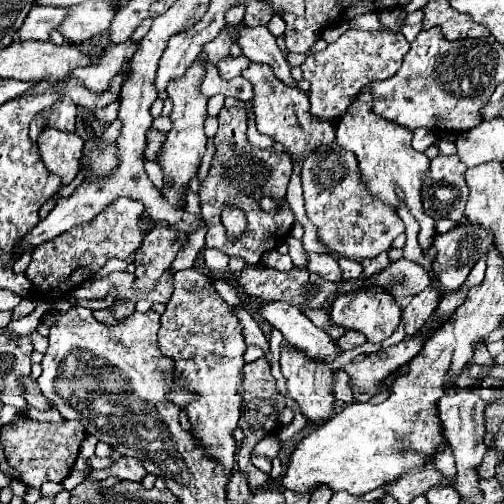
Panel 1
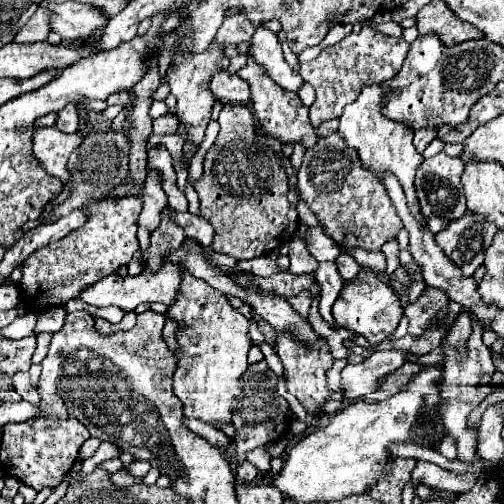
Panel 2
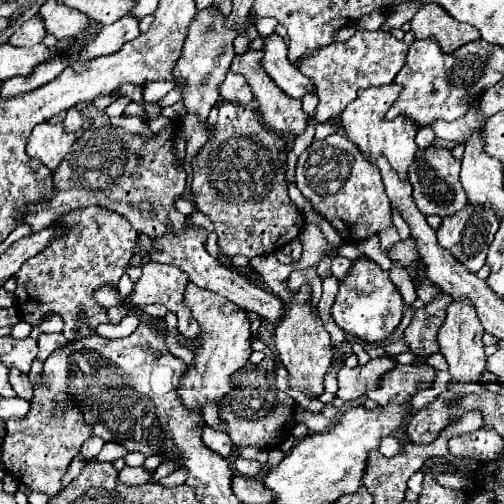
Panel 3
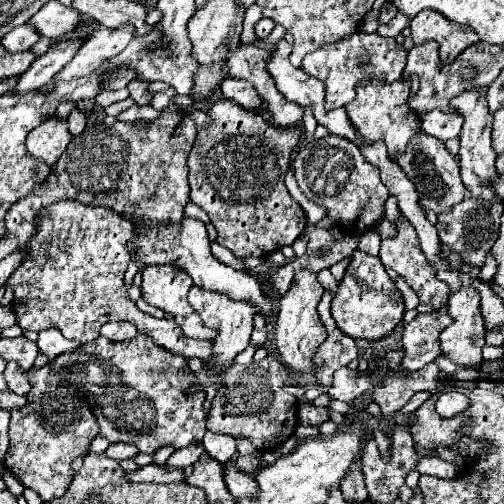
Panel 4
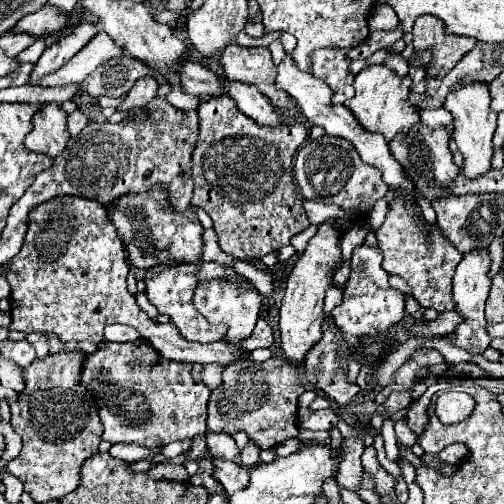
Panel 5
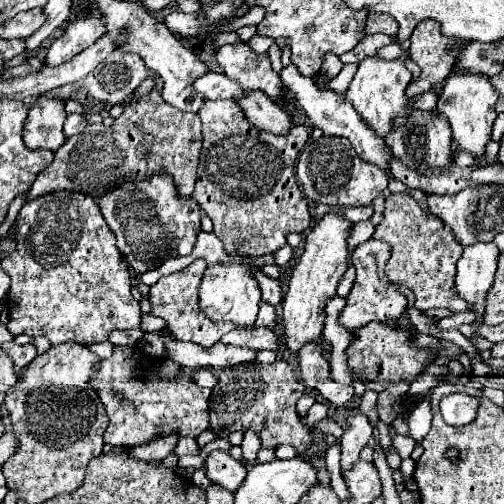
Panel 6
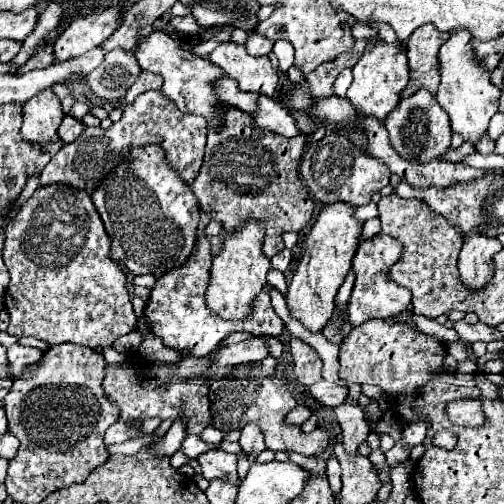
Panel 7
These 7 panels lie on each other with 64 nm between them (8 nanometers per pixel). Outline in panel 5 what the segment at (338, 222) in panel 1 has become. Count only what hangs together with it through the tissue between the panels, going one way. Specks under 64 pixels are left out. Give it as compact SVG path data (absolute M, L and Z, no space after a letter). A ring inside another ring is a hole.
M322 136L318 140L308 138L294 162L294 176L300 192L316 202L332 202L344 210L358 212L358 222L366 220L374 202L388 192L388 184L382 180L382 172L364 164L354 146L336 136Z

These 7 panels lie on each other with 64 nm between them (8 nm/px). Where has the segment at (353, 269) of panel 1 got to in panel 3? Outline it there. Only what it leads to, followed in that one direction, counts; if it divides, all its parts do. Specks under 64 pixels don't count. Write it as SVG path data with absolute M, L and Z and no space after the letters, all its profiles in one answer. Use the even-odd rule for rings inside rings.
M336 256L332 260L332 274L338 278L338 280L344 280L344 276L348 274L348 268L352 266L352 260L344 258L344 256Z

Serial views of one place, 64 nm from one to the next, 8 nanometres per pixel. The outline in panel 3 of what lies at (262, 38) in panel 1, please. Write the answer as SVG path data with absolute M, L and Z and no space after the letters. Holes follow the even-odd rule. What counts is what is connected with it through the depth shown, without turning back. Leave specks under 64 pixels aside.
M272 34L264 42L266 46L264 46L262 66L284 94L288 94L290 98L302 100L306 94L316 92L316 86L312 84L312 80L308 80L308 76L304 76L296 66L288 62L286 58L288 46L280 36Z

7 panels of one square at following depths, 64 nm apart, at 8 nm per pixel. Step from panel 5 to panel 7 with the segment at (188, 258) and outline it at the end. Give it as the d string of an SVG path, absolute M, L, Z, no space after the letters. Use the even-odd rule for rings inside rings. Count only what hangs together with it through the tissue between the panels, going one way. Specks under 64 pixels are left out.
M144 144L142 148L132 148L128 158L124 158L120 166L108 172L108 176L100 182L98 188L94 188L90 196L112 240L112 248L110 248L112 260L124 264L128 272L132 272L134 276L152 274L154 278L160 278L168 270L182 266L192 254L194 234L200 218L198 216L200 206L196 196L192 194L190 184L184 184L178 172L172 170L172 166L164 160L164 150L158 144Z

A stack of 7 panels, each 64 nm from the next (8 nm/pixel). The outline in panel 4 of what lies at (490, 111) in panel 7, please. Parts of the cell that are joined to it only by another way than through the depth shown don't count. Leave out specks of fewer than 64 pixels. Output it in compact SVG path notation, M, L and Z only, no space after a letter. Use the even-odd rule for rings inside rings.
M486 88L462 92L460 96L454 96L450 100L450 104L464 118L462 132L458 136L458 140L460 140L460 172L462 172L462 182L464 182L464 186L466 186L466 190L468 190L470 196L492 200L496 196L492 192L492 188L490 188L490 180L496 178L496 168L494 168L496 152L492 152L492 144L490 144L492 114L488 110Z

